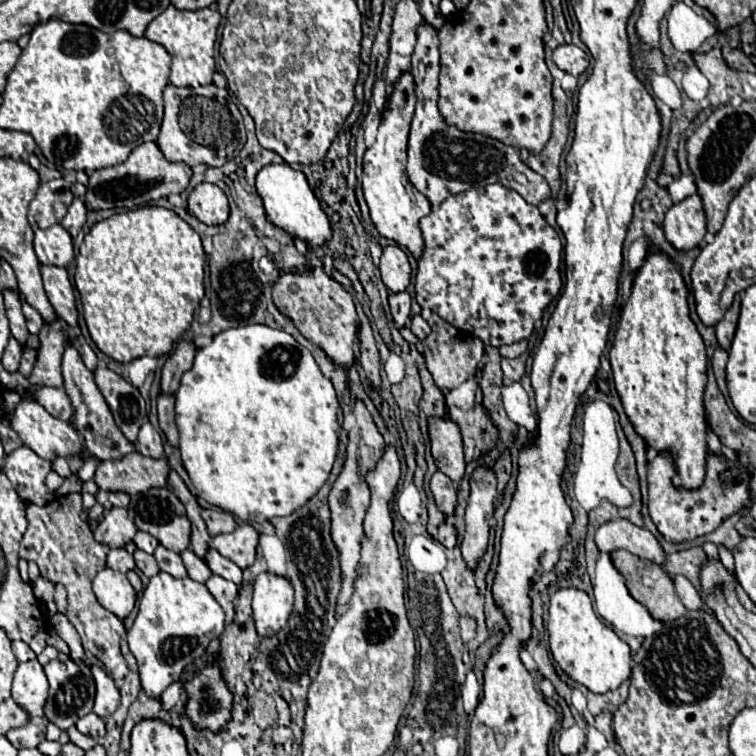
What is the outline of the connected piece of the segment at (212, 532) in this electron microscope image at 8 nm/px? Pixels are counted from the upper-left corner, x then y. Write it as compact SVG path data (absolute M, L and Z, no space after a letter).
M203 510L201 512L205 524L207 524L207 530L209 530L209 536L217 536L217 534L227 534L227 532L233 532L237 522L235 518L225 512L225 510Z

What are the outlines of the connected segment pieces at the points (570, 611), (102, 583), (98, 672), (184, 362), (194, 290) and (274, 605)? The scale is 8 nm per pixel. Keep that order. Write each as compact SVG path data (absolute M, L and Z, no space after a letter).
M559 588L549 598L549 650L559 668L593 694L617 690L631 676L631 648L593 610L593 600L579 588Z
M105 568L95 576L93 594L105 610L113 612L121 620L133 610L137 598L127 576L111 568Z
M93 665L91 672L93 672L95 684L97 684L97 696L95 696L93 712L101 718L109 718L119 706L119 690L117 690L113 678L107 676L99 666Z
M179 340L175 350L171 352L169 360L163 366L163 376L161 376L161 392L171 392L175 394L179 388L181 376L193 366L195 358L195 344L189 340Z
M147 206L97 222L85 236L79 250L75 288L79 290L83 318L95 346L105 356L123 364L141 356L157 358L169 354L173 344L189 328L193 312L204 297L206 255L199 234L175 212L159 206Z
M261 572L255 578L253 592L253 620L261 636L279 632L293 610L293 586L287 578Z

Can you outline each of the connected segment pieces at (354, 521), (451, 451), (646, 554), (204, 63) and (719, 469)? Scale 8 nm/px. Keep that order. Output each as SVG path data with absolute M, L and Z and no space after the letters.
M355 398L353 400L353 414L357 418L355 428L349 432L349 444L347 444L347 456L345 456L345 464L341 474L337 476L331 492L329 492L329 510L331 510L331 538L333 544L339 550L339 564L341 564L341 574L343 574L343 582L341 582L341 592L337 598L337 610L335 616L339 618L349 604L349 598L355 590L355 578L357 578L357 564L359 564L359 556L361 556L361 540L363 540L363 518L365 512L369 508L369 500L371 500L371 492L369 486L365 482L365 476L369 472L375 470L377 462L383 458L387 444L383 440L383 434L379 432L379 428L375 426L369 410L365 408L363 400Z
M443 418L429 420L431 432L431 454L439 472L449 476L455 484L461 484L465 474L465 460L463 460L463 444L461 434L455 422Z
M623 518L601 524L595 530L595 544L599 552L611 552L623 548L635 554L637 558L651 560L655 564L663 564L667 560L665 550L647 528L639 528Z
M169 6L147 26L145 38L161 44L173 58L171 76L169 76L169 82L173 86L197 88L197 86L205 86L213 82L213 74L215 74L213 52L215 52L219 22L221 22L219 12L211 8L189 12L189 10L177 10L175 6Z
M667 450L659 452L647 464L649 514L651 514L651 520L655 522L657 530L669 542L685 542L685 540L695 540L697 536L709 534L715 528L719 528L719 524L723 520L741 512L743 508L751 508L751 504L755 502L755 498L751 494L753 470L743 468L743 464L737 458L709 452L705 480L699 488L693 488L693 490L675 486L673 484L675 474L677 474L677 466L675 466L671 452L667 452Z

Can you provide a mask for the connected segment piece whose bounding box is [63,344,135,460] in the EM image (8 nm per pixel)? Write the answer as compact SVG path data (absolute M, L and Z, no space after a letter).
M71 344L65 348L65 354L63 354L63 380L65 380L65 390L73 402L73 408L75 408L73 422L77 426L77 432L85 440L87 452L97 456L99 460L111 460L111 458L125 456L127 452L133 452L135 446L119 432L119 428L115 428L113 414L107 408L107 402L103 400L99 388L95 388L93 372L83 364L79 352Z

